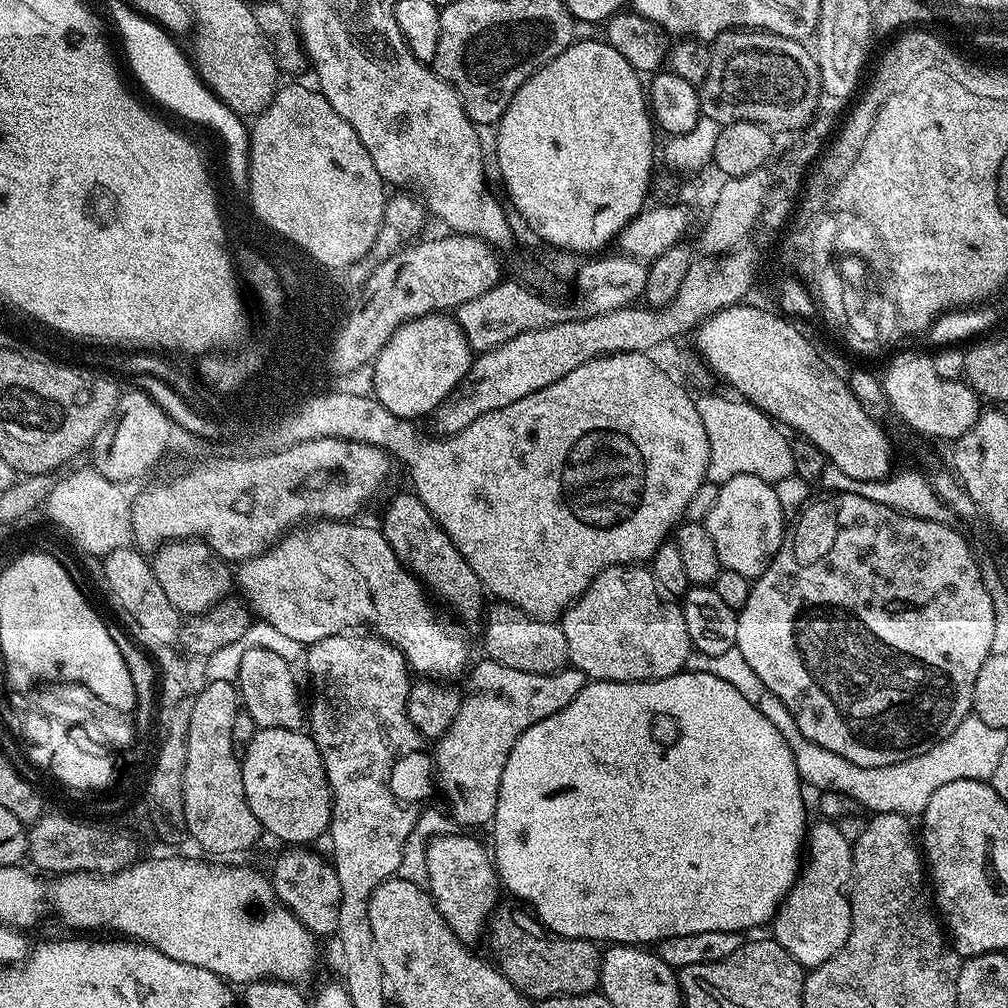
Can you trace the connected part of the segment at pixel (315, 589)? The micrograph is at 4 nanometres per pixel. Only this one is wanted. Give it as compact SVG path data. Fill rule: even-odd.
M318 520L291 529L275 544L235 569L234 584L237 589L240 587L239 595L259 619L302 646L363 626L386 643L393 644L404 655L413 673L420 672L416 674L437 682L452 682L455 676L463 677L470 659L468 640L459 628L461 625L455 619L447 620L436 613L437 605L426 595L424 585L404 567L404 561L396 557L379 527L367 528L356 523L360 522Z

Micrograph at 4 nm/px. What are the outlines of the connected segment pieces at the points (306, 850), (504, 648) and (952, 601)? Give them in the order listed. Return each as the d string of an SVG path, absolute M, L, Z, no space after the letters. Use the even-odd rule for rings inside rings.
M288 846L276 860L276 866L270 871L272 889L277 898L289 908L312 931L313 936L331 937L338 926L338 914L342 903L342 886L338 886L338 874L327 859L324 860L308 846Z
M492 602L487 605L483 624L483 655L487 659L510 666L510 670L526 670L530 674L554 674L569 667L566 634L562 634L559 623L536 620L512 604Z
M840 490L837 493L837 496L832 496L829 500L813 499L795 517L796 525L793 528L791 525L790 531L785 535L780 553L770 562L766 571L756 577L750 590L750 598L746 598L746 606L738 609L736 649L742 652L742 658L747 665L758 674L758 678L764 684L764 691L772 692L778 698L782 698L782 706L786 706L786 710L794 714L794 722L798 722L798 730L802 730L806 739L826 750L831 750L833 754L846 758L846 762L854 762L854 766L867 768L890 766L914 758L918 754L926 754L934 746L938 746L938 742L950 738L958 722L962 722L962 718L966 718L972 712L974 678L978 678L982 662L986 662L986 658L993 653L994 602L990 602L990 594L986 594L986 586L982 586L978 556L972 553L972 548L964 541L963 534L952 529L951 523L939 524L933 520L904 515L902 546L898 546L900 536L896 538L890 536L886 542L886 538L880 536L880 532L876 530L880 522L884 522L884 514L880 514L884 510L880 510L878 502L860 496L854 490ZM850 532L856 538L854 546L848 546ZM882 560L912 560L912 564L910 566L898 564L896 566L900 568L898 572L888 572L890 564Z

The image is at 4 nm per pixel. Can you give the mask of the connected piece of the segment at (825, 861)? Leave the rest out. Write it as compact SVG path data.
M820 818L806 832L806 859L780 909L770 921L771 939L777 940L799 962L800 967L811 970L822 966L842 950L852 925L852 846L840 832L839 823Z

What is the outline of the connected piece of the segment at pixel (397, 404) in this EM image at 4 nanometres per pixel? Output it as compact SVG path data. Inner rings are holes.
M432 312L428 316L418 316L413 320L407 320L377 354L370 368L373 388L371 391L379 404L390 410L390 414L415 421L416 416L427 417L435 412L436 407L451 396L453 390L464 381L466 374L471 370L473 359L474 353L466 342L466 334L462 334L458 322L451 315Z

